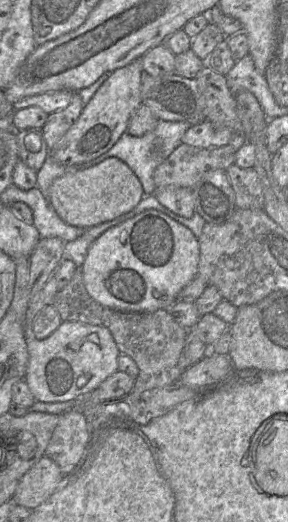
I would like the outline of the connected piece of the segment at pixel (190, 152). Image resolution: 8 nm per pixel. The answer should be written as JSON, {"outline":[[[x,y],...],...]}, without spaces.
{"outline":[[[182,143],[155,169],[156,188],[169,185],[193,188],[207,172],[227,170],[233,165],[236,151],[229,144],[200,148]]]}

